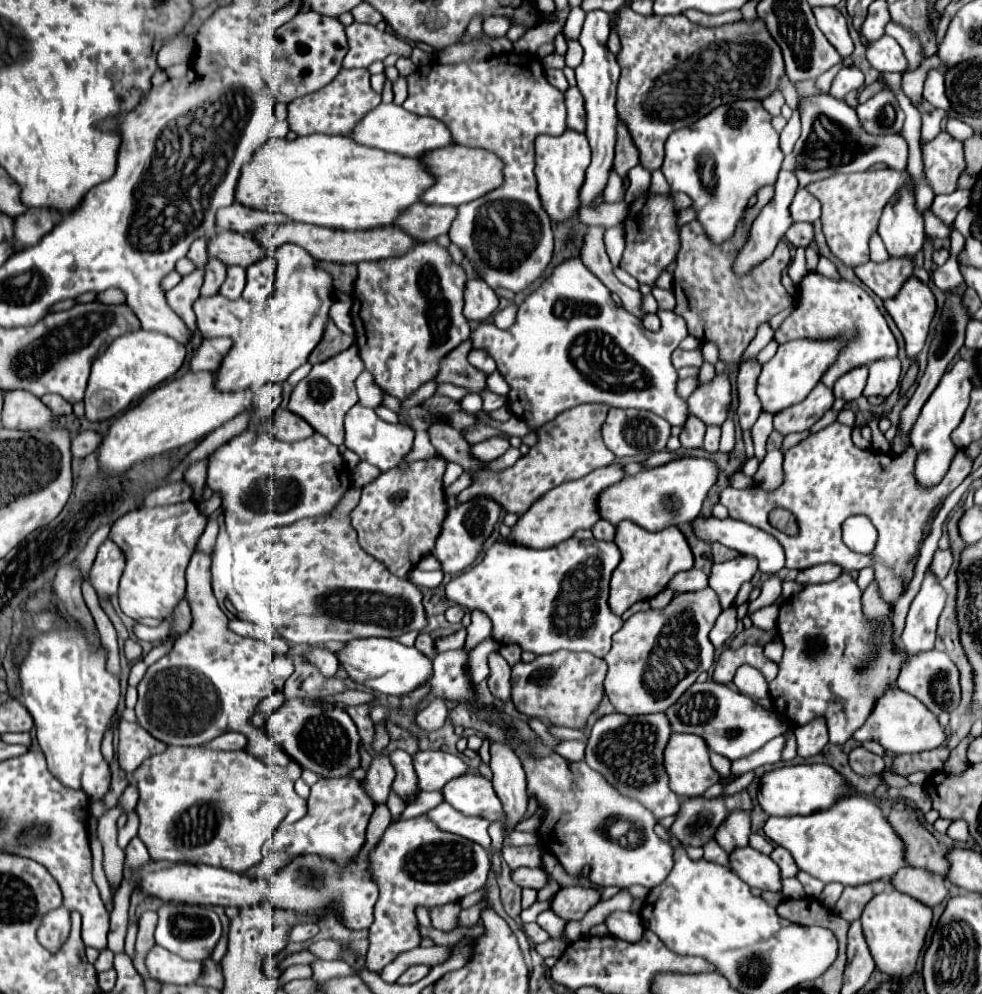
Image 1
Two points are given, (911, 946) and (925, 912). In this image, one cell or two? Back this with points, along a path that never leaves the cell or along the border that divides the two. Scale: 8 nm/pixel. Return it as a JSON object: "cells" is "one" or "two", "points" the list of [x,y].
{"cells":"one","points":[[917,939]]}

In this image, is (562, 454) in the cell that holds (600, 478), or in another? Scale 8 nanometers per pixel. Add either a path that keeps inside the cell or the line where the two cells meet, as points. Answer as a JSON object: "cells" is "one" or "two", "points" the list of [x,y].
{"cells":"two","points":[[548,492],[567,481],[574,481],[575,479],[585,477],[591,471],[599,469],[599,467],[611,465],[611,463],[618,460]]}

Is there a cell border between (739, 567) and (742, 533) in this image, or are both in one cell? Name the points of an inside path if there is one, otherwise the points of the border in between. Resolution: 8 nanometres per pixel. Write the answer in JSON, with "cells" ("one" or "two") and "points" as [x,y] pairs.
{"cells":"two","points":[[740,554],[752,555],[753,557],[755,557],[755,559],[759,561],[759,571]]}

